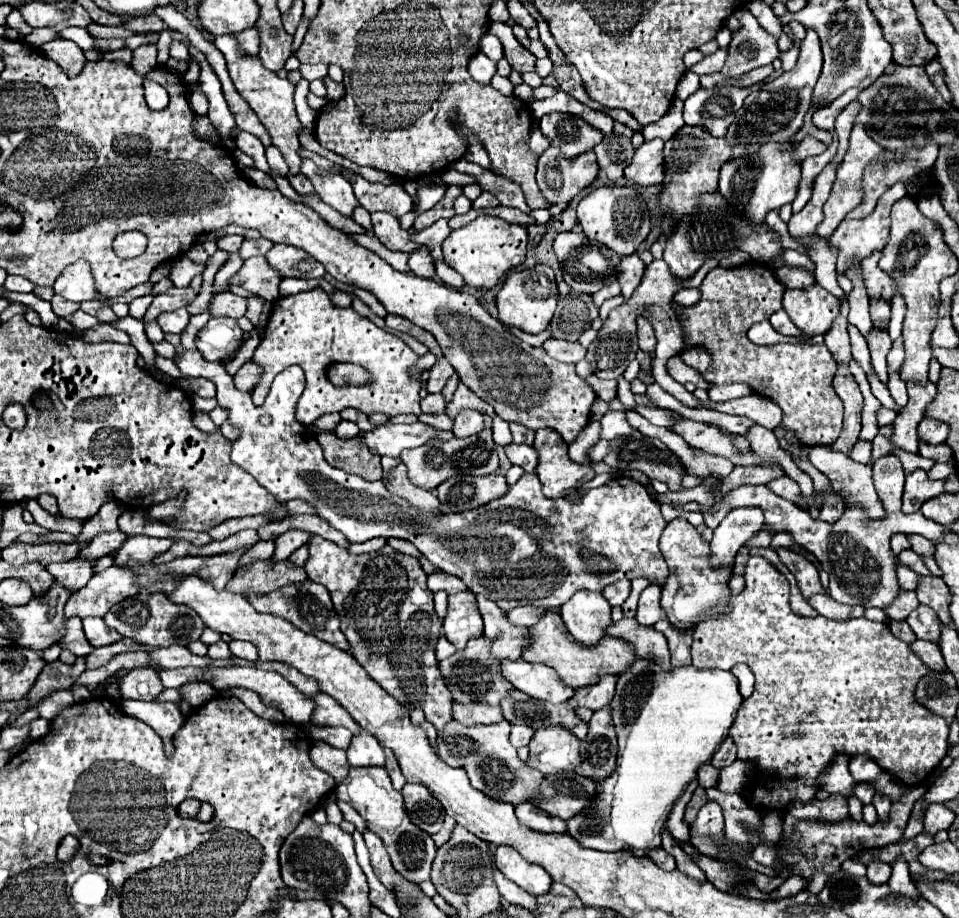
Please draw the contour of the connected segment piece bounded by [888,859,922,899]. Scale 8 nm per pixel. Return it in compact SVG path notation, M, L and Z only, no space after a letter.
M896 861L892 863L892 877L888 879L888 889L892 895L898 897L908 897L908 899L922 899L920 891L916 889L910 873L908 873L908 863L906 861Z

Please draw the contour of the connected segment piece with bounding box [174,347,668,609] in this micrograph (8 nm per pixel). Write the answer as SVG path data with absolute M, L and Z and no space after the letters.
M178 347L178 357L174 363L182 373L190 377L210 379L218 389L218 407L228 413L228 423L240 429L240 437L232 443L230 459L240 469L250 473L278 503L288 503L290 499L304 499L316 509L316 513L338 529L350 543L364 543L374 537L400 537L418 547L422 555L430 559L432 565L444 569L450 575L460 577L472 593L482 593L492 599L502 609L514 609L522 605L534 607L560 607L564 605L576 589L602 591L606 585L618 579L646 577L650 583L662 585L668 575L668 565L658 549L658 537L666 527L666 521L660 513L660 503L648 493L648 489L632 477L614 477L598 489L588 489L578 501L546 499L540 489L536 473L524 473L508 493L484 507L450 513L450 515L432 515L414 511L404 499L388 493L380 481L364 481L358 475L348 475L342 469L334 469L326 463L320 445L314 439L314 433L296 421L296 403L304 391L304 371L294 365L276 375L272 389L264 405L254 405L252 395L238 391L232 383L232 377L224 371L220 363L208 363L202 359L200 351L186 351Z

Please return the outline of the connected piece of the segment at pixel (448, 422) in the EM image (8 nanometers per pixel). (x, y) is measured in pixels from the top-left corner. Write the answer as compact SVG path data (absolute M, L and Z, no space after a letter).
M445 411L441 414L421 413L418 420L430 425L430 427L436 427L436 429L452 429L452 419L448 417Z

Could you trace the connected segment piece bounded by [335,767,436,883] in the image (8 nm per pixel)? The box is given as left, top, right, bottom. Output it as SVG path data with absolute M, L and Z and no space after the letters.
M352 767L350 775L337 785L335 792L337 801L350 803L360 813L360 817L366 821L368 829L384 841L384 847L392 859L394 869L404 879L408 879L412 883L422 883L422 881L430 879L430 867L436 857L436 845L428 833L418 829L408 819L402 795L392 789L386 769L380 769L380 767L358 767L356 769L356 767Z

